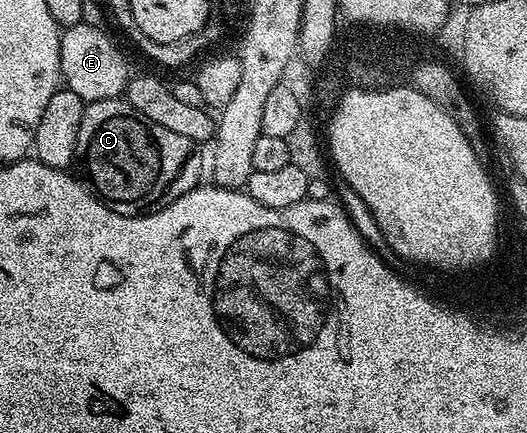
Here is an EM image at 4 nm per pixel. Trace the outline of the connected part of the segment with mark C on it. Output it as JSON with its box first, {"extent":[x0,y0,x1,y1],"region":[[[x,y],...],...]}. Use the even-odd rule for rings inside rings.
{"extent":[74,97,206,216],"region":[[[123,97],[107,98],[85,105],[74,162],[80,165],[83,181],[101,202],[114,212],[131,216],[166,208],[178,196],[186,196],[201,185],[200,169],[205,169],[206,162],[196,150],[197,143],[154,124],[154,120],[146,120]]]}

